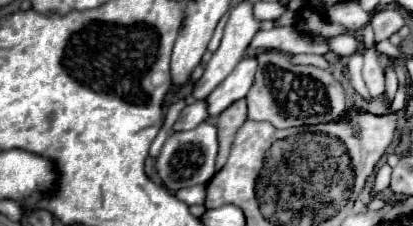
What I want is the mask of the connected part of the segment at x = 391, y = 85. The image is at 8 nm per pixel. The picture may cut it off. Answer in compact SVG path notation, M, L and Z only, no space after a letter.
M385 69L385 93L387 93L387 99L391 101L393 95L397 91L397 77L391 69Z

